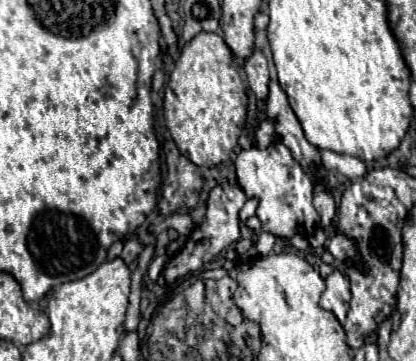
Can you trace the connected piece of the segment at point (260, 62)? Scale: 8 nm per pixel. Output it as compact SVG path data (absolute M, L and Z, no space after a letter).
M254 51L252 57L244 61L244 71L248 75L250 89L254 91L256 99L266 99L268 97L268 81L270 81L270 71L268 71L268 61L262 53Z

